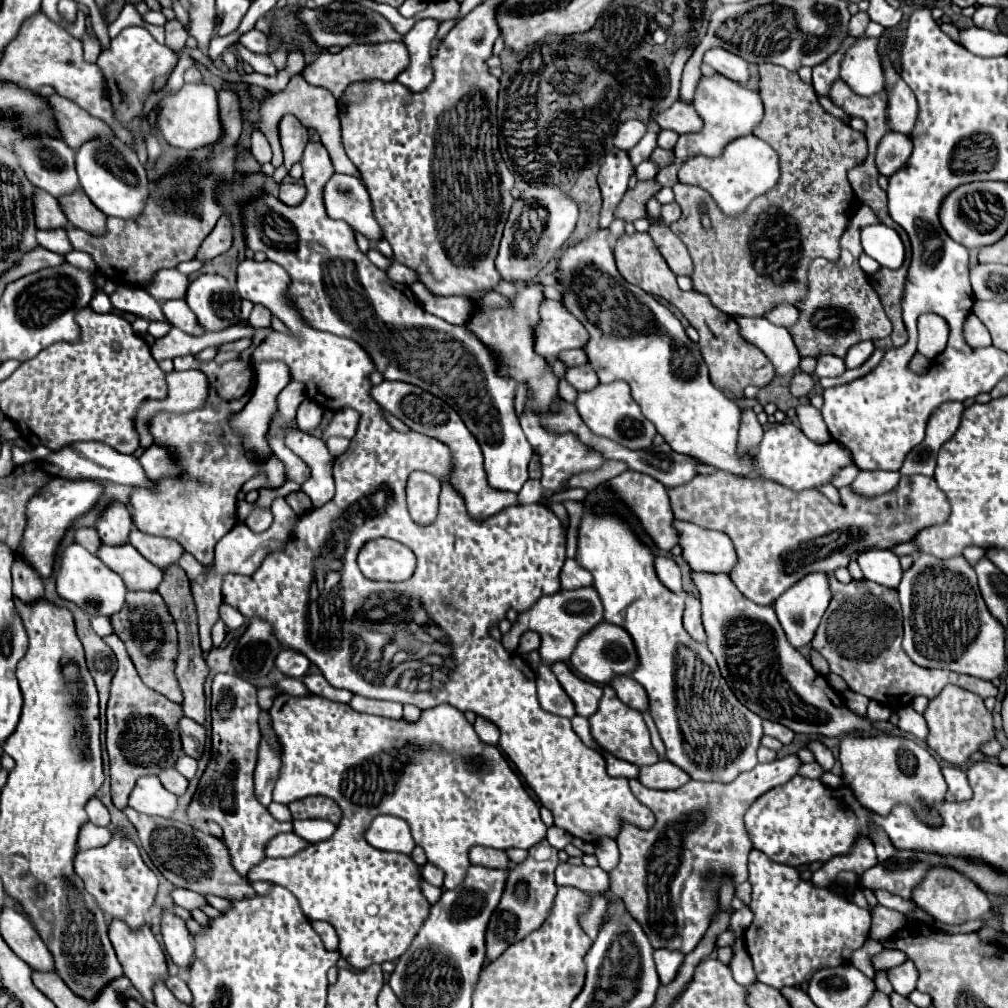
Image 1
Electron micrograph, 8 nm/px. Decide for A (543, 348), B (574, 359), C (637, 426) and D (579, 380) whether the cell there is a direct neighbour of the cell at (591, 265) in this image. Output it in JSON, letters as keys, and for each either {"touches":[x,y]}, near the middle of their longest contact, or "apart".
{"A":{"touches":[578,321]},"B":{"touches":[585,354]},"C":{"touches":[634,401]},"D":{"touches":[594,372]}}

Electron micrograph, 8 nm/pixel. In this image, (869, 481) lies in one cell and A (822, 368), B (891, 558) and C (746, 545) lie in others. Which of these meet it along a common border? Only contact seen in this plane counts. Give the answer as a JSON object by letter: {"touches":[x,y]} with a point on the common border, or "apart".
{"A":"apart","B":"apart","C":{"touches":[877,495]}}

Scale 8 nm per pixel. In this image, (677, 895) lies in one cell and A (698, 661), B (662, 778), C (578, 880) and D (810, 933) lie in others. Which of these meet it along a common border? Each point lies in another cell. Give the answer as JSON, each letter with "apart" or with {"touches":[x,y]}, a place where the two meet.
{"A":{"touches":[721,781]},"B":{"touches":[661,789]},"C":{"touches":[609,882]},"D":{"touches":[746,865]}}

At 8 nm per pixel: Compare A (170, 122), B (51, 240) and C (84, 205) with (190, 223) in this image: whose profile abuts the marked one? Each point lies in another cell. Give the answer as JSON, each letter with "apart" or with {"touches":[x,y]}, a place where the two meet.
{"A":{"touches":[220,128]},"B":{"touches":[68,238]},"C":{"touches":[88,231]}}

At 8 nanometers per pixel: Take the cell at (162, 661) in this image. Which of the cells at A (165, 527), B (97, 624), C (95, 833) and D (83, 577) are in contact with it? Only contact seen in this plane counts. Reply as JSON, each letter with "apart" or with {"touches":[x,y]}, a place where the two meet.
{"A":"apart","B":{"touches":[110,625]},"C":"apart","D":{"touches":[121,607]}}

